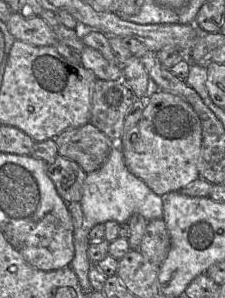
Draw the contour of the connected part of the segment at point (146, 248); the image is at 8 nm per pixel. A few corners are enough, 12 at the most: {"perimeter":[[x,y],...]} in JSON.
{"perimeter":[[163,218],[148,221],[140,252],[161,266],[170,249]]}

